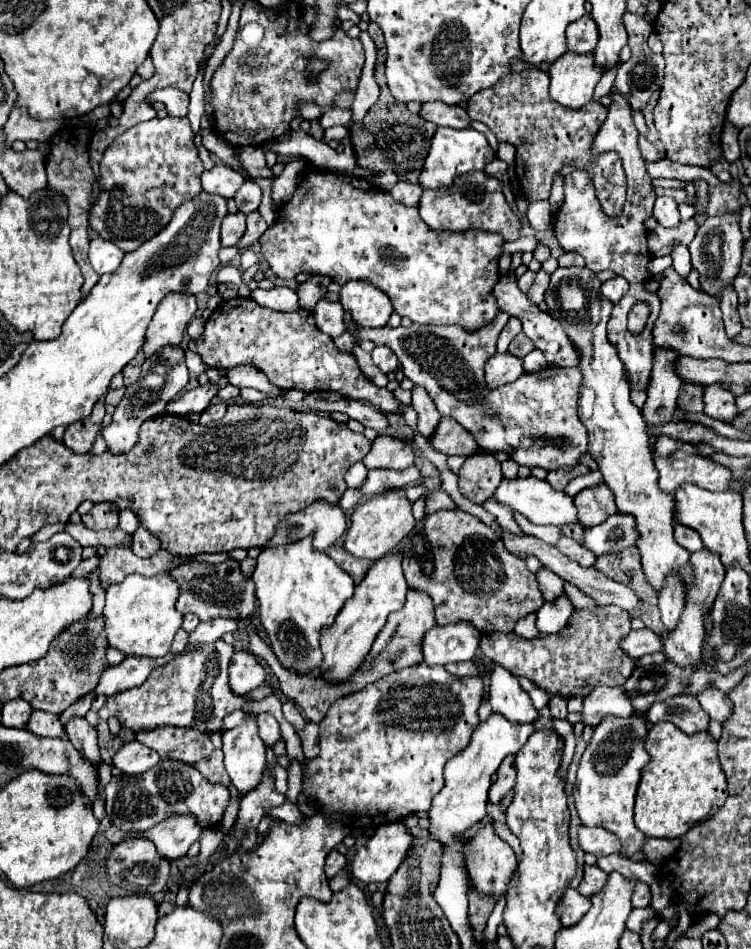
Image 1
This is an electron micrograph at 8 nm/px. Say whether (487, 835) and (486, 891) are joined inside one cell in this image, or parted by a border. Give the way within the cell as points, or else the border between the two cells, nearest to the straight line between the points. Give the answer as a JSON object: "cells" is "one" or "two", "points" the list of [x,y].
{"cells":"one","points":[[484,874]]}

